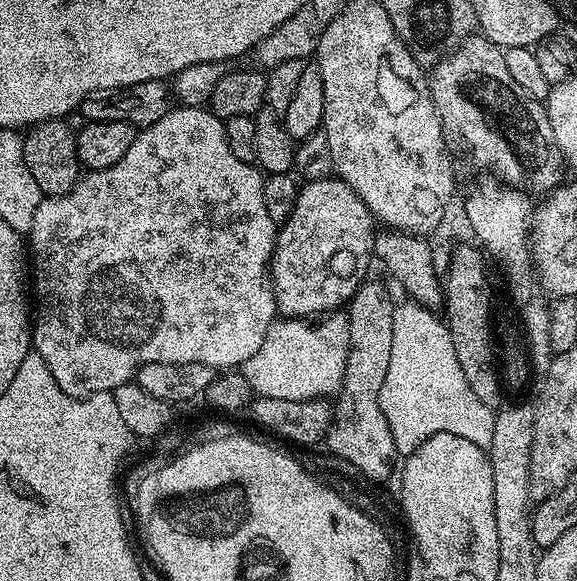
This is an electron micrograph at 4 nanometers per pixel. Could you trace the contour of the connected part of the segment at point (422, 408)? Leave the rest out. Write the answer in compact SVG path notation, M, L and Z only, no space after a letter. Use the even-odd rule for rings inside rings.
M398 302L394 306L392 358L388 361L388 374L384 374L384 386L380 386L380 410L384 410L384 418L388 418L388 430L392 430L392 442L396 442L396 450L399 454L415 452L425 440L442 432L468 438L468 442L476 442L476 446L489 449L495 409L472 394L472 386L468 386L468 378L464 378L464 370L460 370L460 362L456 362L456 350L445 323L439 317L437 320L434 317L437 315L431 309L413 302L405 303Z

